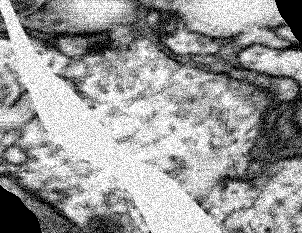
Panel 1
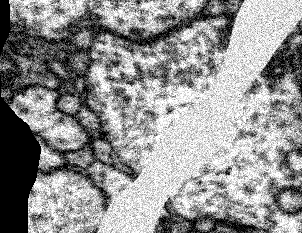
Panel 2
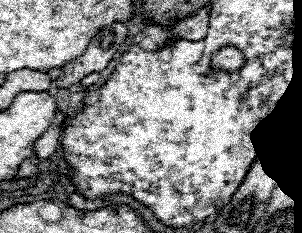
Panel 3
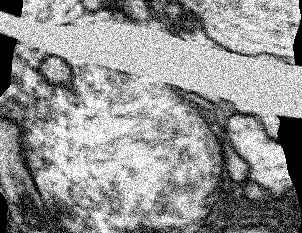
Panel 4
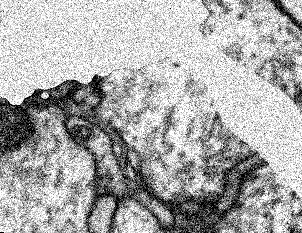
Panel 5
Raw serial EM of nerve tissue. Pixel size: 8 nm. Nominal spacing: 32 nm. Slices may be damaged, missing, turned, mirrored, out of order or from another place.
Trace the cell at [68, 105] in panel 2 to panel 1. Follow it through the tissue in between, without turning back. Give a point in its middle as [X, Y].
[286, 88]

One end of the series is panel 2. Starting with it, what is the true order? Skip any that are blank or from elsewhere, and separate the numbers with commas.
2, 1, 4, 3, 5

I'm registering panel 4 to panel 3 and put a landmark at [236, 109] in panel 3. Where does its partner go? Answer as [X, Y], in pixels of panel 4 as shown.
[47, 122]

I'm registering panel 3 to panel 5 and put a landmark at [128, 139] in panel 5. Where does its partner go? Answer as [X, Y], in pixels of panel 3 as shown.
[110, 88]

